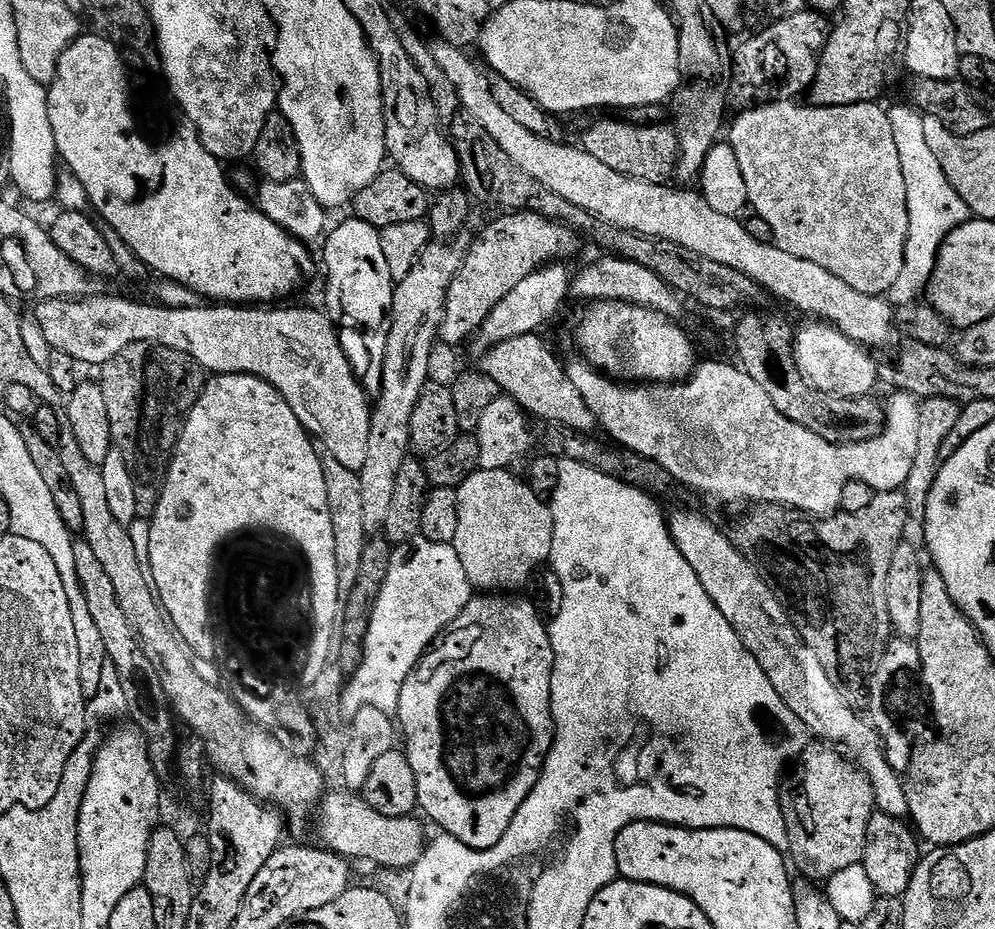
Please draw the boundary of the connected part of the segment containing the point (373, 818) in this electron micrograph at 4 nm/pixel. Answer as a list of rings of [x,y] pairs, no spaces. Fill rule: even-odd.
[[[352,790],[344,792],[329,791],[320,802],[319,816],[322,816],[316,826],[320,834],[319,843],[327,848],[329,852],[347,858],[349,861],[369,860],[372,864],[377,864],[380,868],[404,868],[412,869],[422,858],[426,847],[426,836],[424,840],[424,828],[412,816],[387,816],[378,814],[378,810],[371,808],[364,800],[363,795]]]

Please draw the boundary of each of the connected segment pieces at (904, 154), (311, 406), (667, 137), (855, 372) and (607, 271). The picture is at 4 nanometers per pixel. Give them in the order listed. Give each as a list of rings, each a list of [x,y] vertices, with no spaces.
[[[905,108],[887,109],[890,126],[894,130],[894,142],[898,145],[898,159],[902,161],[902,178],[906,178],[906,206],[910,214],[905,266],[897,282],[890,287],[886,295],[888,303],[896,310],[915,305],[927,293],[941,246],[946,242],[948,235],[970,219],[966,202],[958,198],[958,190],[950,186],[950,178],[946,178],[942,162],[934,158],[926,142],[924,116],[920,114],[908,116],[909,109]]]
[[[99,294],[85,296],[79,300],[42,300],[35,305],[36,311],[34,311],[34,317],[38,325],[41,326],[42,333],[46,336],[46,341],[48,341],[53,352],[70,354],[70,358],[74,358],[77,365],[80,366],[84,366],[84,364],[103,366],[110,358],[114,358],[114,354],[122,354],[122,350],[126,350],[126,346],[130,346],[134,342],[154,342],[158,346],[170,346],[170,350],[178,350],[182,354],[194,358],[194,362],[198,362],[205,373],[218,376],[238,374],[239,376],[262,378],[266,382],[270,382],[270,386],[274,386],[274,390],[278,390],[278,394],[282,394],[282,398],[286,398],[290,410],[294,410],[298,422],[302,422],[302,426],[308,431],[309,436],[319,441],[322,448],[322,443],[324,443],[325,449],[323,448],[323,451],[327,453],[327,455],[333,456],[338,462],[342,462],[342,466],[346,466],[346,470],[354,470],[356,473],[360,473],[362,470],[362,449],[364,449],[366,442],[370,438],[370,422],[372,421],[370,397],[368,393],[364,391],[364,385],[360,383],[356,373],[352,371],[352,363],[349,362],[348,355],[344,353],[344,347],[340,345],[340,333],[327,314],[323,311],[315,312],[312,308],[237,306],[235,304],[225,304],[223,302],[217,303],[215,306],[201,306],[199,308],[165,308],[164,305],[159,302],[151,303],[152,304],[139,304],[136,300],[126,300],[122,296],[99,296]]]
[[[596,120],[584,132],[584,141],[582,147],[585,152],[590,154],[590,158],[598,158],[598,162],[602,162],[606,166],[610,166],[610,170],[614,170],[623,176],[629,176],[635,180],[644,180],[647,184],[667,185],[673,179],[676,170],[676,159],[680,153],[680,143],[676,137],[675,127],[669,126],[667,123],[659,124],[634,124],[620,120]]]
[[[808,322],[808,325],[801,332],[799,329],[794,336],[794,355],[799,371],[813,381],[833,380],[840,387],[837,389],[848,394],[868,394],[873,391],[872,387],[877,387],[877,361],[864,356],[864,353],[865,349],[861,345],[827,322]]]
[[[611,254],[601,255],[601,260],[588,264],[580,273],[573,275],[570,280],[570,296],[574,301],[595,302],[609,300],[610,302],[626,302],[637,304],[660,312],[669,318],[679,317],[681,297],[654,270],[646,270],[646,266],[638,266],[638,262],[624,260],[621,256]]]

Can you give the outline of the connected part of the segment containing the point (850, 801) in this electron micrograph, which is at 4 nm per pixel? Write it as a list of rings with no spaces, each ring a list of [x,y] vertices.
[[[810,742],[806,750],[795,761],[796,769],[787,773],[780,785],[780,809],[786,818],[788,851],[791,863],[801,877],[813,882],[827,882],[834,874],[846,870],[846,866],[861,863],[866,846],[866,826],[877,811],[874,786],[870,778],[839,747],[827,742]]]

